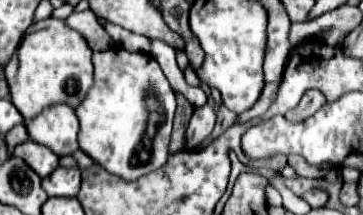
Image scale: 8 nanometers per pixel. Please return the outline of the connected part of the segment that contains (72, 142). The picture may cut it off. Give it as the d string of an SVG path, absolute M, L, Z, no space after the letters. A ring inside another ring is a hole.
M69 105L53 107L55 109L45 109L41 117L35 117L33 125L27 125L29 137L41 145L47 145L59 157L73 155L79 149L79 119Z

